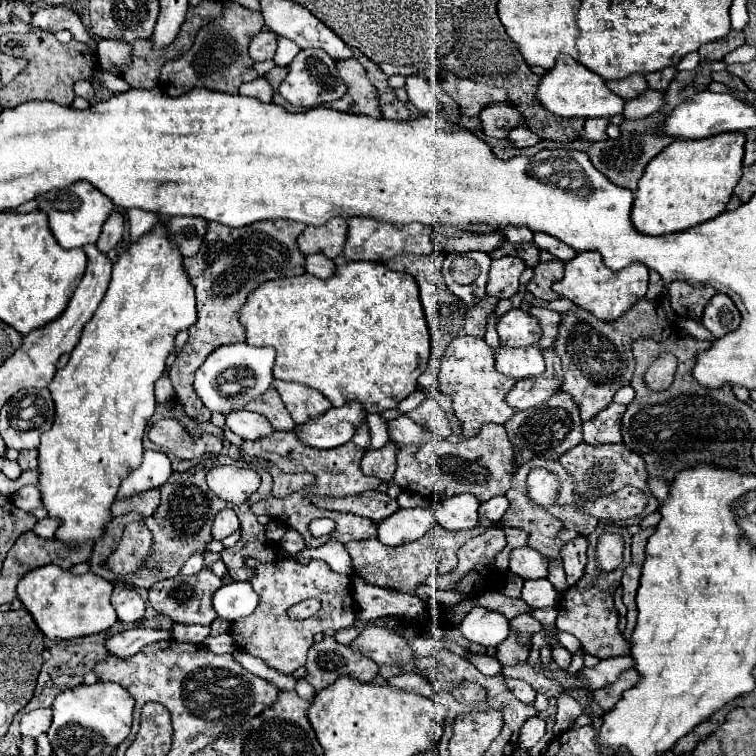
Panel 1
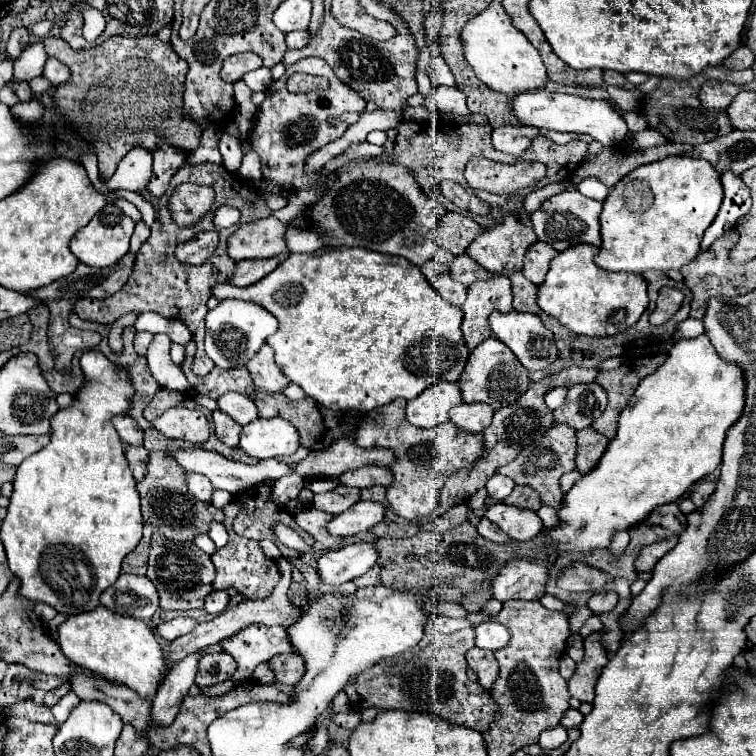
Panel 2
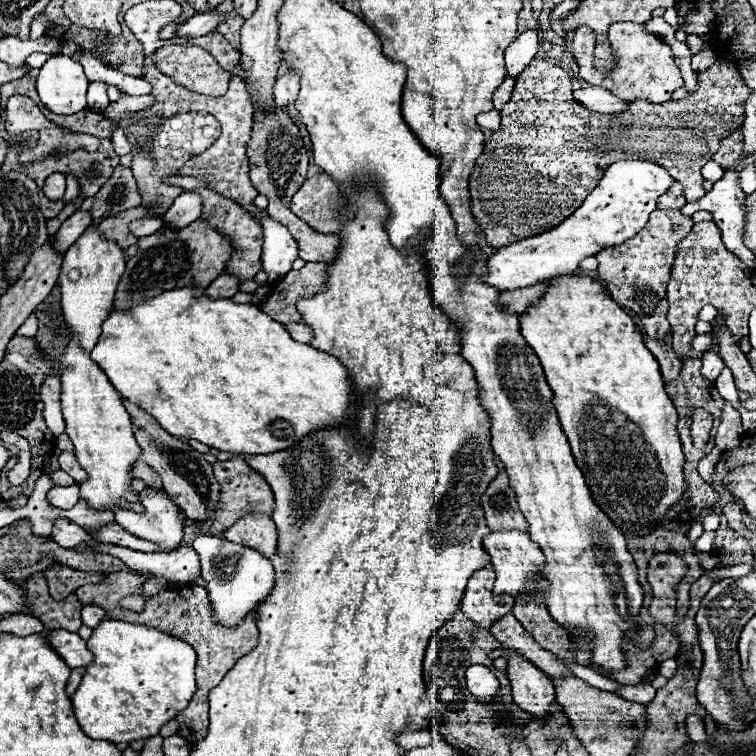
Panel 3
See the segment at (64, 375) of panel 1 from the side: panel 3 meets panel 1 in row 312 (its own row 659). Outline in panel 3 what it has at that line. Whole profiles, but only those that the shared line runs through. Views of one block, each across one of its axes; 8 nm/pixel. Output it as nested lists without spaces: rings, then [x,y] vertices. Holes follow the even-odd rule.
[[[102,620],[94,628],[92,636],[86,640],[86,646],[94,654],[94,662],[86,668],[80,686],[72,696],[72,706],[78,724],[94,740],[120,744],[158,736],[160,728],[180,710],[184,710],[196,692],[196,680],[194,680],[196,652],[190,644],[178,638],[172,638],[142,624],[130,624],[122,620]]]

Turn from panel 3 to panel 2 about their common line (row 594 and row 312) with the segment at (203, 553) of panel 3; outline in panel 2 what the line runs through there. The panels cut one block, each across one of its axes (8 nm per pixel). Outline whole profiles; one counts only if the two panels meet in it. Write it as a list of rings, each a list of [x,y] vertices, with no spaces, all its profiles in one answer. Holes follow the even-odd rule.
[[[222,300],[218,308],[206,314],[206,354],[218,368],[242,368],[276,330],[278,320],[262,306],[244,300]]]

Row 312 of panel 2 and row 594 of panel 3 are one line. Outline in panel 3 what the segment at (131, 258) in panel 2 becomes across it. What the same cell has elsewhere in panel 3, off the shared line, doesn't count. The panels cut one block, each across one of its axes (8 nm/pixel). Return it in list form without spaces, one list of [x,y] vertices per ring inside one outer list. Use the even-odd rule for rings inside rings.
[[[56,564],[48,570],[44,570],[44,576],[48,580],[50,596],[54,600],[64,600],[66,596],[70,596],[82,584],[98,584],[104,578],[100,574],[88,574],[88,572],[72,570],[72,568],[62,566],[62,564]]]

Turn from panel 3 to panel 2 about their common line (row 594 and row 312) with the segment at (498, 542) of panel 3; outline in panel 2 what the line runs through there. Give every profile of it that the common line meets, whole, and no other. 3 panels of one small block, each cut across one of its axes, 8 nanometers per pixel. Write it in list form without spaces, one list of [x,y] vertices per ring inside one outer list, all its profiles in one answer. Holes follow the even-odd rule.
[[[512,310],[508,314],[494,312],[490,316],[490,328],[492,328],[492,334],[500,342],[504,342],[516,354],[520,364],[530,372],[546,370],[558,358],[558,350],[556,350],[556,342],[554,342],[552,332],[548,328],[544,328],[542,320],[536,314],[522,314],[516,310]]]

